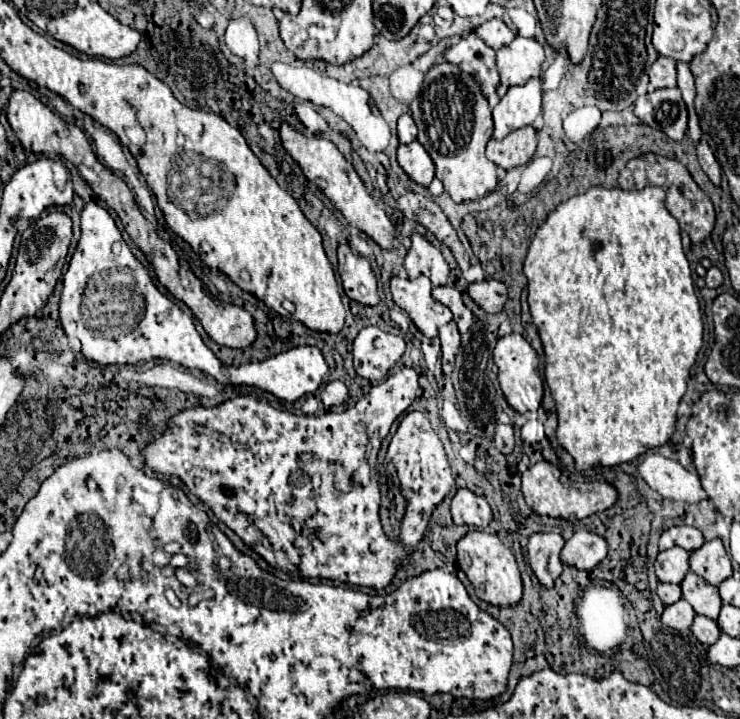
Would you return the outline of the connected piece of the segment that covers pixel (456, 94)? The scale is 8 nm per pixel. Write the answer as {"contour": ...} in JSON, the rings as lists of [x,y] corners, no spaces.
{"contour":[[[441,62],[433,66],[425,82],[421,86],[421,94],[411,102],[411,116],[419,128],[417,140],[423,144],[423,148],[429,152],[429,156],[435,162],[435,176],[443,182],[445,192],[455,200],[455,202],[469,202],[469,200],[479,200],[485,194],[493,192],[497,186],[497,166],[485,156],[485,144],[489,142],[493,134],[493,118],[491,118],[491,106],[487,98],[483,98],[483,90],[471,74],[463,74],[459,66],[451,62]]]}

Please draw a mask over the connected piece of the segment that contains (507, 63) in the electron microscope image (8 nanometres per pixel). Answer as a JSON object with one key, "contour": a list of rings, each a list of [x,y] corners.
{"contour":[[[517,36],[509,46],[497,50],[497,68],[503,86],[523,86],[541,74],[543,46],[535,38]]]}

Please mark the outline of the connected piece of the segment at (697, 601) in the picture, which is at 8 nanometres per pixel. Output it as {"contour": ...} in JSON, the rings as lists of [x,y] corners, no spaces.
{"contour":[[[689,572],[681,582],[681,590],[683,590],[683,598],[693,606],[697,614],[703,614],[711,620],[719,618],[719,610],[723,602],[719,598],[717,586],[711,586],[695,572]]]}

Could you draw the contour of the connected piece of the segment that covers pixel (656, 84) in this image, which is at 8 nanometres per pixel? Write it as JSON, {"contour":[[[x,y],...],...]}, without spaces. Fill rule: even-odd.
{"contour":[[[659,56],[651,70],[649,70],[649,80],[653,88],[675,88],[677,80],[675,80],[675,60],[667,58],[667,56]]]}

